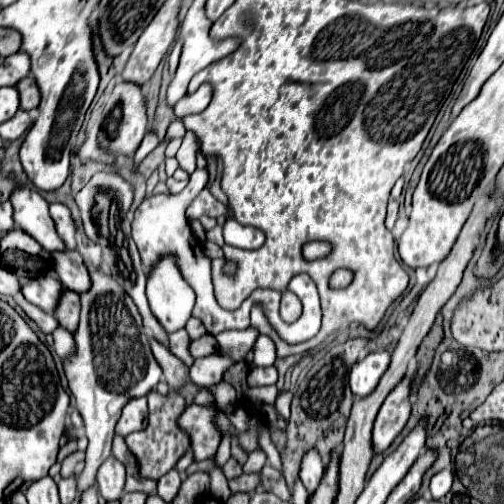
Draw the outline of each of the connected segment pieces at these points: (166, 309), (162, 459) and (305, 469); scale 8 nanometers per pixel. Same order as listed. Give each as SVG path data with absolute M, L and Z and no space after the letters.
M166 254L166 256L162 256L160 260L154 262L154 266L152 266L150 274L148 274L146 296L148 296L148 302L150 302L150 310L154 312L158 322L166 328L168 334L184 328L184 324L192 316L192 308L194 308L196 296L194 296L192 286L182 276L182 272L178 268L178 258L174 254Z
M158 390L148 394L148 426L138 430L138 432L132 432L130 436L126 436L126 444L138 460L138 472L140 472L142 478L158 480L170 468L174 468L178 458L182 456L182 452L188 450L190 440L176 424L176 418L180 416L182 410L184 410L184 398L178 396L178 394L162 396Z
M310 450L306 456L304 456L304 462L302 462L302 472L300 472L300 480L308 492L308 500L312 500L316 488L318 488L318 482L322 480L322 472L324 472L324 462L322 458L318 456L318 452Z

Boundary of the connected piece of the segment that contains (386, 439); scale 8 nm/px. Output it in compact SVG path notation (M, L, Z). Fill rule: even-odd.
M408 372L398 386L384 400L372 430L374 452L384 452L394 438L402 432L410 418L410 386L414 380L414 372Z

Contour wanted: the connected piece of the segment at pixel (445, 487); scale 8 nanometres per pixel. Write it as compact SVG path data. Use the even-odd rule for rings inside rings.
M440 470L430 480L430 492L432 492L432 496L436 500L442 498L442 496L446 496L448 490L450 490L450 486L452 486L452 470Z

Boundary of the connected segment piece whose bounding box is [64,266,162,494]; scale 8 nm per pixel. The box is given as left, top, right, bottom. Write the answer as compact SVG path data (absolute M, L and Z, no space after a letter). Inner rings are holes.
M88 266L88 270L92 276L92 288L90 288L90 292L82 294L82 316L80 316L78 332L74 334L78 352L74 358L64 360L68 386L76 398L76 408L84 420L86 436L88 436L88 448L86 448L86 458L84 458L86 466L78 474L78 492L80 494L82 494L82 490L96 484L94 482L96 472L98 472L100 464L110 456L114 428L116 428L116 422L120 420L124 404L130 402L132 398L146 396L162 378L162 368L156 364L150 348L146 344L140 344L140 338L134 336L134 318L140 318L140 314L138 314L134 302L130 300L130 296L126 296L126 292L122 292L122 288L110 276L102 274L100 268Z

